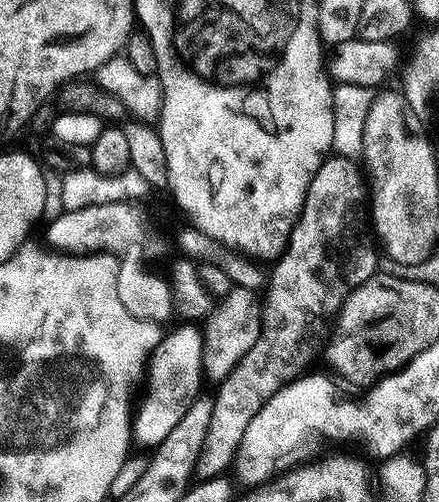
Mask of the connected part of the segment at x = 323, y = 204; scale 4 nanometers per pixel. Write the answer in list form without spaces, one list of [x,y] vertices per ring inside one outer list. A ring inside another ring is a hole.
[[[335,153],[329,154],[328,158],[324,160],[324,164],[318,169],[318,173],[314,173],[314,181],[310,181],[310,189],[306,193],[306,201],[302,213],[298,217],[298,221],[294,225],[294,229],[288,238],[288,244],[279,259],[275,260],[270,267],[270,282],[266,287],[266,294],[262,299],[262,322],[260,324],[260,336],[258,341],[254,341],[254,345],[250,345],[250,353],[246,353],[246,357],[242,357],[242,361],[238,361],[238,365],[234,365],[234,369],[225,379],[219,380],[217,391],[214,391],[214,413],[210,421],[210,429],[206,433],[206,441],[202,445],[202,453],[196,462],[195,478],[214,479],[225,474],[224,471],[233,466],[236,461],[236,454],[238,447],[242,445],[242,437],[246,434],[246,425],[250,425],[250,421],[254,418],[254,413],[258,413],[258,409],[262,409],[262,405],[266,405],[266,401],[270,401],[270,397],[274,397],[274,393],[278,393],[278,389],[282,389],[288,383],[293,383],[294,380],[300,378],[309,370],[308,367],[312,363],[312,359],[321,358],[322,352],[325,350],[326,344],[330,339],[330,321],[328,325],[328,318],[335,316],[339,312],[340,307],[344,304],[344,299],[348,294],[356,288],[360,287],[366,281],[370,281],[373,275],[377,274],[378,267],[376,267],[376,251],[378,253],[378,243],[374,238],[373,225],[370,222],[370,190],[369,184],[366,182],[365,172],[362,170],[361,164],[354,159],[347,159],[345,155],[337,155]]]

